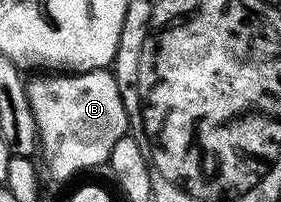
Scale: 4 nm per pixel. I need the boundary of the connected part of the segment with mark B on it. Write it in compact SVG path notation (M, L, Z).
M94 68L88 72L70 74L35 74L27 80L29 106L33 106L33 118L39 131L39 148L51 176L55 180L67 180L86 168L95 168L98 164L106 165L113 154L113 146L128 135L129 125L125 102L117 86L114 71Z

